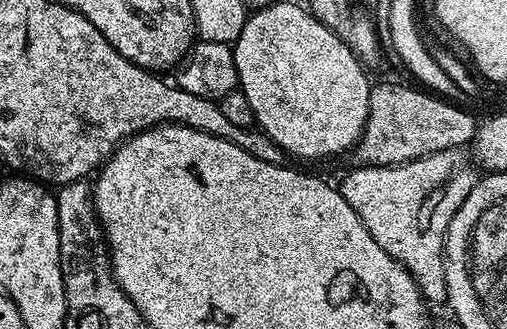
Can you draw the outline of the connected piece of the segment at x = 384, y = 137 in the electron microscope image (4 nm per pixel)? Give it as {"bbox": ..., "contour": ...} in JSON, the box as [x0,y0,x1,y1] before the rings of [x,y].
{"bbox":[352,83,476,167],"contour":[[[382,83],[371,86],[370,104],[368,105],[368,121],[364,125],[364,133],[358,139],[357,147],[352,155],[363,167],[395,167],[408,161],[416,161],[425,155],[462,149],[473,140],[476,122],[457,102],[447,101],[436,94],[414,87],[401,87],[398,83]]]}

